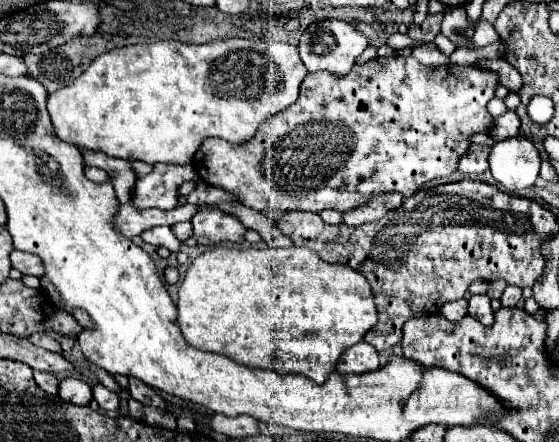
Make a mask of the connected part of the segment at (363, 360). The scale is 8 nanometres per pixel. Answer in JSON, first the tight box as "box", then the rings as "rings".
{"box":[337,341,379,375],"rings":[[[359,341],[355,347],[349,347],[337,361],[337,371],[347,375],[359,375],[379,369],[379,355],[373,345],[367,345],[365,341]]]}

